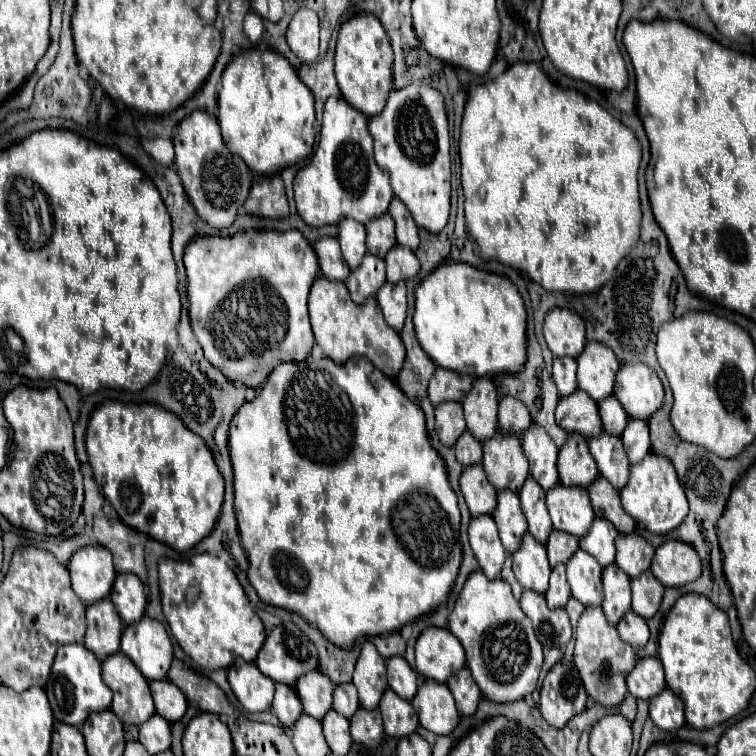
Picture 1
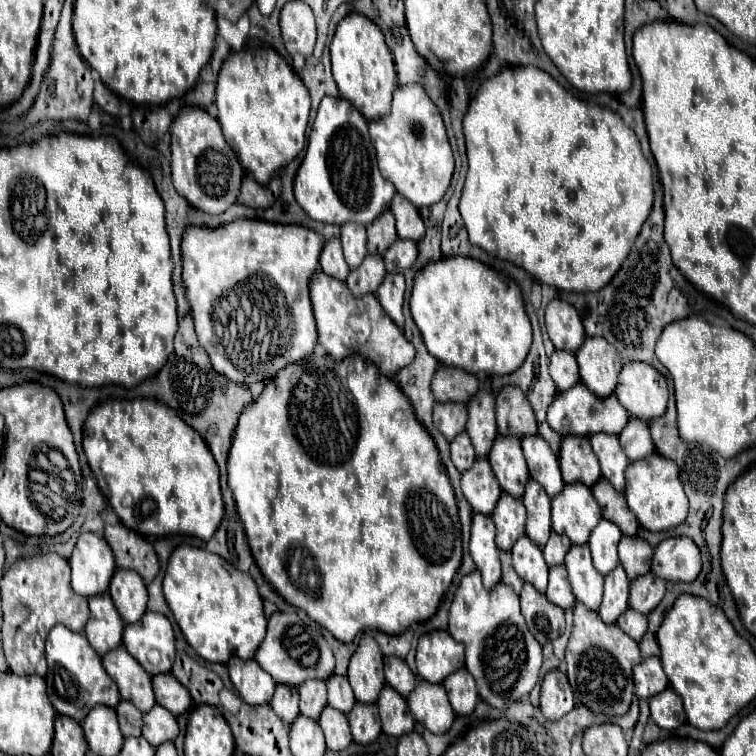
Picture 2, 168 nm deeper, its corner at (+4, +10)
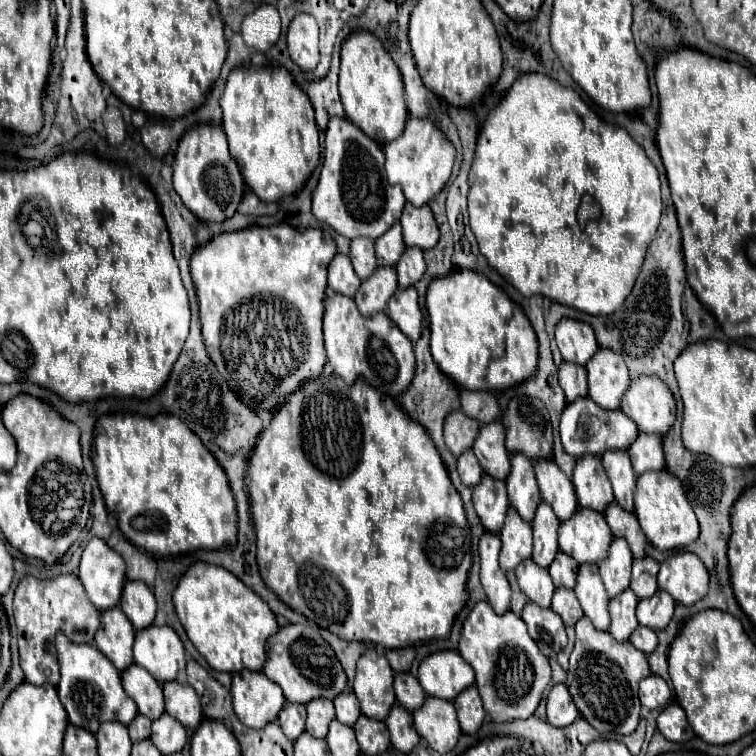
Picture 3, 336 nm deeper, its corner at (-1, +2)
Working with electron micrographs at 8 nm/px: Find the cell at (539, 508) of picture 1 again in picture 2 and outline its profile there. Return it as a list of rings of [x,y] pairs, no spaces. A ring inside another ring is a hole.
[[[533,480],[525,486],[521,500],[527,508],[527,538],[543,548],[551,534],[551,500],[545,494],[545,488]]]

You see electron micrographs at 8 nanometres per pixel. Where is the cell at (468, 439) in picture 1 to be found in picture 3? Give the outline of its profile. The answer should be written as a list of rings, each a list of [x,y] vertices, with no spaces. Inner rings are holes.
[[[466,450],[458,456],[458,474],[460,474],[460,480],[466,484],[466,486],[474,486],[480,482],[482,478],[482,468],[474,456],[472,450]]]

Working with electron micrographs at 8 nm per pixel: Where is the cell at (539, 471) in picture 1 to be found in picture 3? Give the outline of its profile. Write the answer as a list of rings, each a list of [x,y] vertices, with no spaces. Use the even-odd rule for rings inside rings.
[[[542,458],[542,462],[534,462],[534,472],[542,500],[552,506],[552,510],[560,520],[568,520],[578,508],[572,480],[566,474],[562,474],[562,470],[550,458]]]

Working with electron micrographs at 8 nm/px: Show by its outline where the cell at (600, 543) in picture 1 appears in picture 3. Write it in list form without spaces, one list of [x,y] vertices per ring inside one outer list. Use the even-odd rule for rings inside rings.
[[[614,538],[610,544],[610,554],[606,554],[606,562],[600,562],[600,576],[606,586],[606,592],[610,598],[618,596],[622,590],[630,584],[630,564],[632,564],[632,552],[622,542],[622,538]]]

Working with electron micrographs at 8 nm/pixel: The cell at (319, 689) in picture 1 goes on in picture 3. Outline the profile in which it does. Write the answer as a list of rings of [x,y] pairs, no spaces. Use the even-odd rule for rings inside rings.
[[[314,698],[306,704],[308,708],[308,718],[306,718],[306,730],[314,738],[326,738],[328,726],[334,720],[334,704],[332,700],[324,698]]]

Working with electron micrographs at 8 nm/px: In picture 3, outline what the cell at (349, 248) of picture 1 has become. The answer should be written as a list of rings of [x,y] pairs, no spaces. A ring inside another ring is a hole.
[[[354,238],[350,244],[350,262],[360,280],[366,280],[376,270],[374,242],[370,238]]]

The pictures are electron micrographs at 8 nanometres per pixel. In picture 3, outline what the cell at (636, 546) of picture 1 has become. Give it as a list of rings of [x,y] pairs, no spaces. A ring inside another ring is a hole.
[[[644,556],[644,558],[632,562],[630,588],[634,590],[634,594],[638,598],[654,596],[654,592],[658,590],[658,584],[656,584],[658,568],[660,568],[660,564],[654,558],[650,558],[650,556]]]

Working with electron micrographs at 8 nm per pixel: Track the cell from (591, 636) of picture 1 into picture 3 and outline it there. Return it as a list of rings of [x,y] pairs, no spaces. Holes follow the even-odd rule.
[[[580,618],[576,628],[576,644],[570,654],[570,670],[566,686],[580,714],[602,734],[630,734],[640,720],[638,682],[650,674],[648,658],[628,640],[618,642],[608,632],[596,630],[590,618]]]

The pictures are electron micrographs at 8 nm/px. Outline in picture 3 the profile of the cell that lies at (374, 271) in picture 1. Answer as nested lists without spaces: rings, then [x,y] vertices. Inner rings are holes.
[[[378,268],[366,280],[362,280],[354,300],[364,316],[372,316],[386,308],[386,302],[396,290],[396,270],[394,268]]]

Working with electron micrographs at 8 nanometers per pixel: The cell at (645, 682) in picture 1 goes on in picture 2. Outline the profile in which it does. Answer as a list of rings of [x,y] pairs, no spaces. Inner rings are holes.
[[[655,656],[645,658],[633,668],[633,680],[635,680],[635,694],[639,698],[651,698],[669,686],[661,660]]]

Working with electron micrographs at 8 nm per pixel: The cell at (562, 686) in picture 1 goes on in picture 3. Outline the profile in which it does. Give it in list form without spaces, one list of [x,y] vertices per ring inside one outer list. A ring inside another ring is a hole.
[[[554,684],[548,692],[548,700],[546,700],[546,710],[548,710],[548,722],[552,726],[570,726],[580,714],[578,708],[568,692],[568,688],[564,684]]]

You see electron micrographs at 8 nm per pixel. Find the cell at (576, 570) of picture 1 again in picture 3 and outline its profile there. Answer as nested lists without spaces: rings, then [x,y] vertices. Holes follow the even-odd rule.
[[[586,564],[578,568],[578,582],[574,586],[574,592],[582,604],[584,614],[592,620],[592,624],[598,630],[608,630],[608,594],[602,586],[598,566]]]

